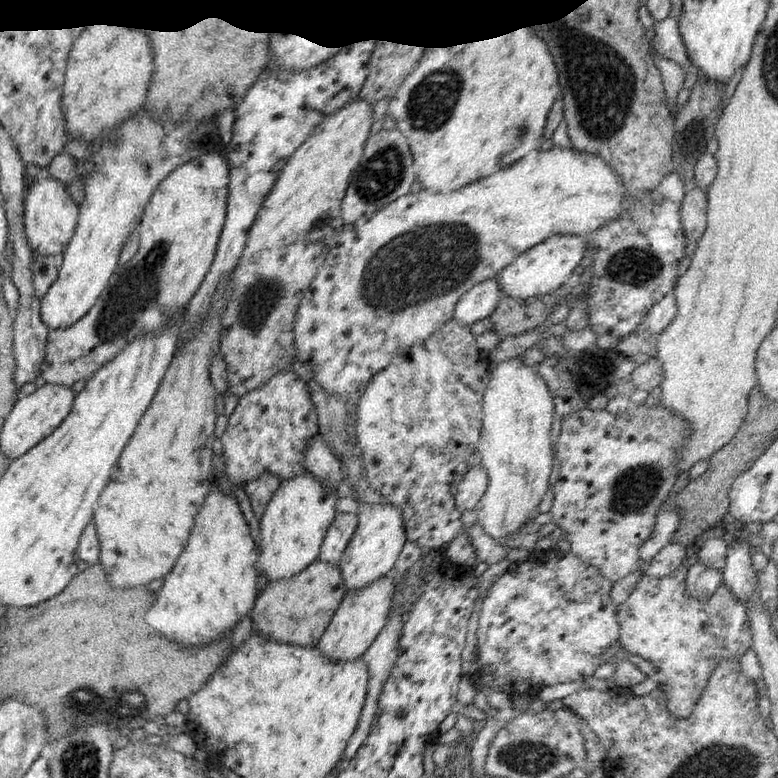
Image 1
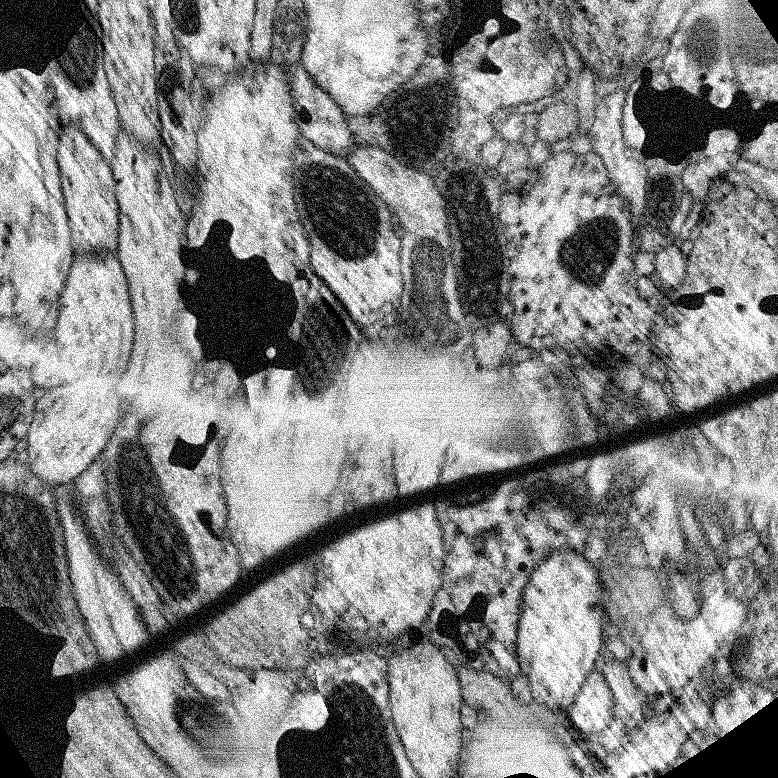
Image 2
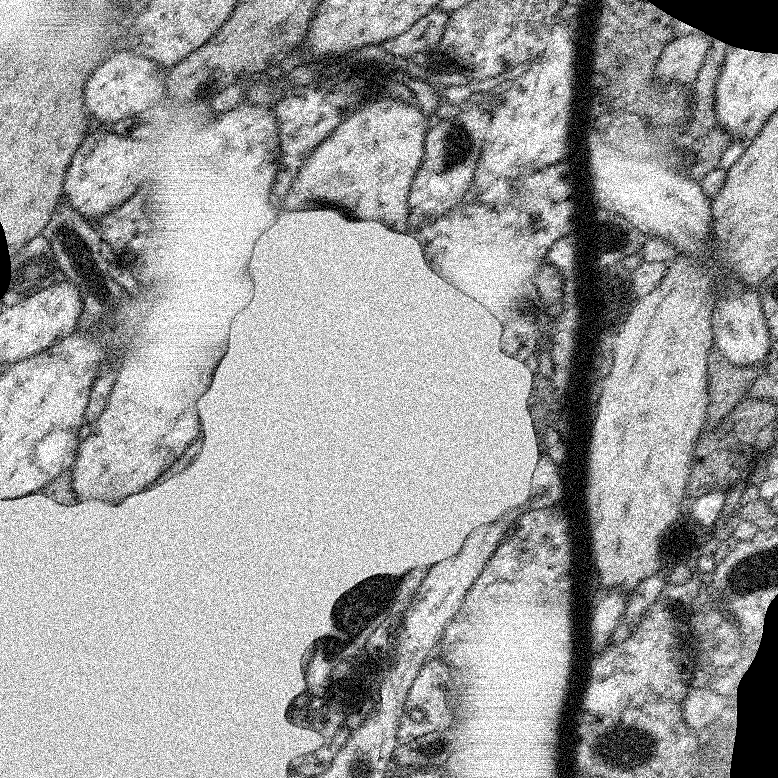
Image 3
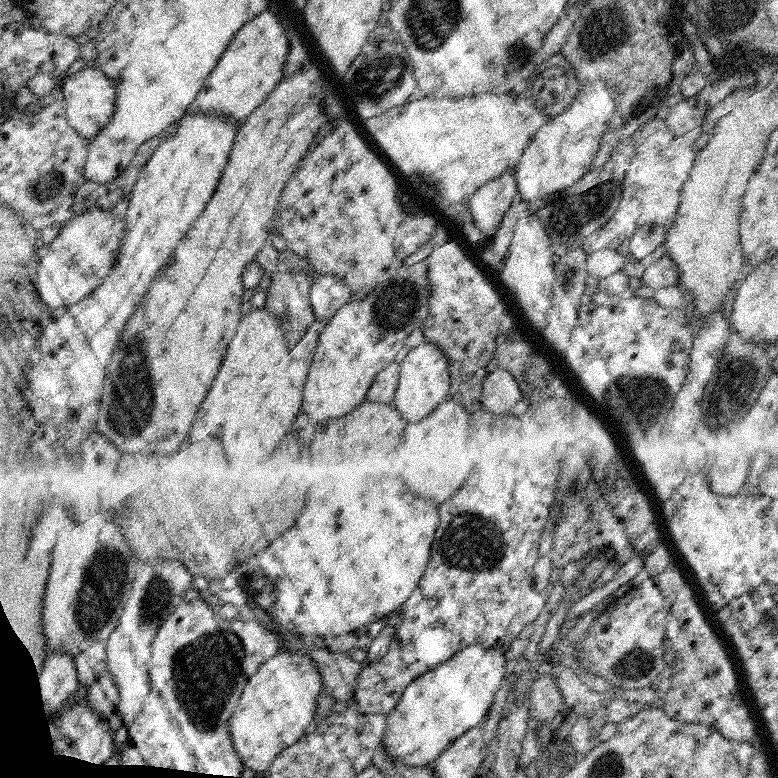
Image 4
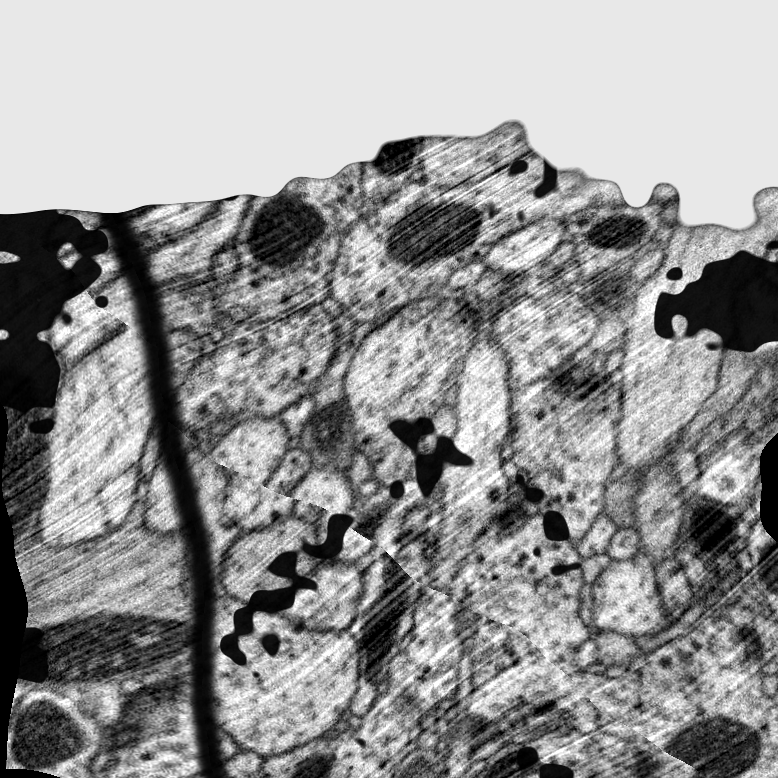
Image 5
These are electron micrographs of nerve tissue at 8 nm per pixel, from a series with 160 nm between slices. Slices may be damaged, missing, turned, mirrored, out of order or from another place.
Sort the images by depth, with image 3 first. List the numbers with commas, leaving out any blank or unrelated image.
3, 5, 1, 4, 2

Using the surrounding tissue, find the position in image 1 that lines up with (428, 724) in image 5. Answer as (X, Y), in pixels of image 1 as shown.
(427, 736)

